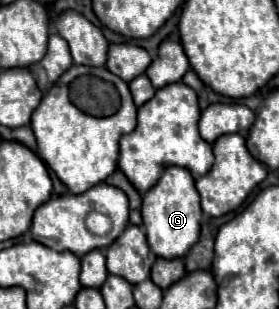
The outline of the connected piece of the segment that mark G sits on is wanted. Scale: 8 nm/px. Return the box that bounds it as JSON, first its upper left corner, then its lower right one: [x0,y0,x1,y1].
[141,166,203,258]

